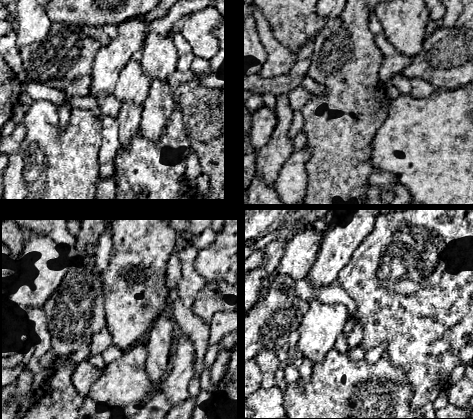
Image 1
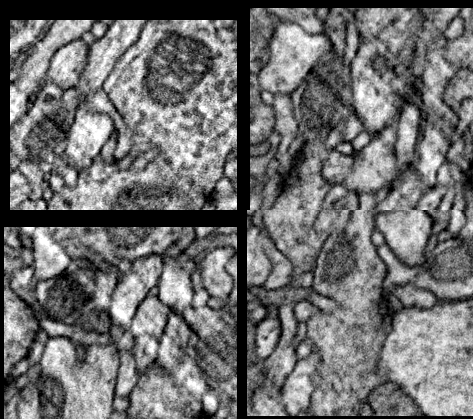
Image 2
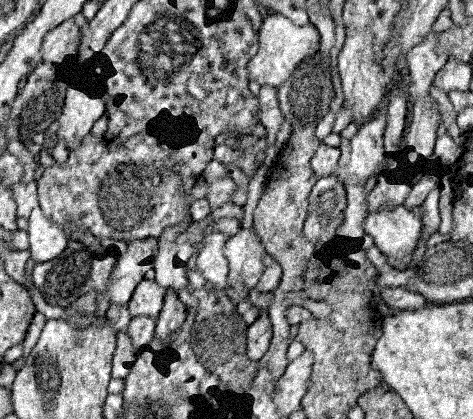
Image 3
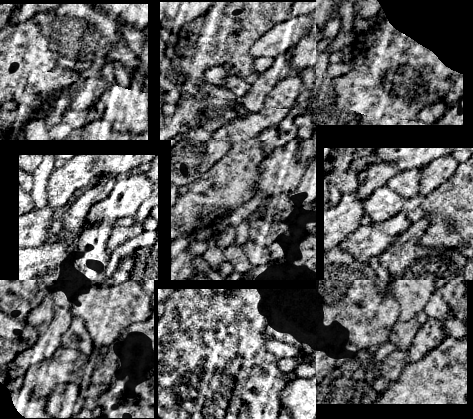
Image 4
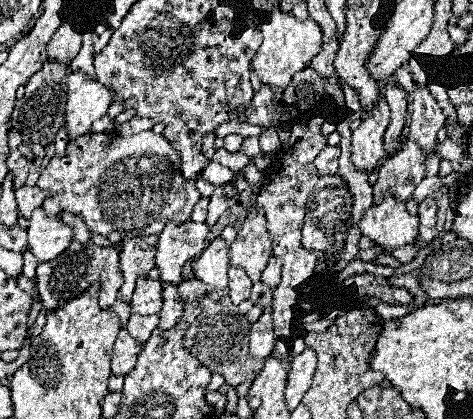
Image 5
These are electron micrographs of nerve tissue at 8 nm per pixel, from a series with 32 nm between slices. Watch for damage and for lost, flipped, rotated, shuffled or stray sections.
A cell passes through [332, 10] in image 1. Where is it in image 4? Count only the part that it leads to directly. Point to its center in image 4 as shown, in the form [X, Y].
[193, 156]

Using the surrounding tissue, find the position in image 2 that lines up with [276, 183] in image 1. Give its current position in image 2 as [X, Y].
[279, 395]

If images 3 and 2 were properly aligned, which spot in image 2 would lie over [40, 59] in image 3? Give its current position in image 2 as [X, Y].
[50, 78]

